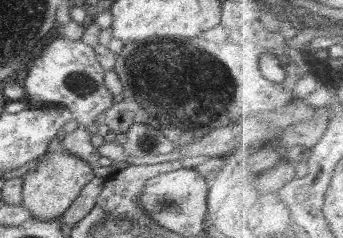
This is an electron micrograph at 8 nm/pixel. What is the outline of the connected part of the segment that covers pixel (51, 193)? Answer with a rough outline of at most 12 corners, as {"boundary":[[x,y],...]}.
{"boundary":[[62,149],[22,178],[33,219],[60,218],[95,178],[94,165]]}

